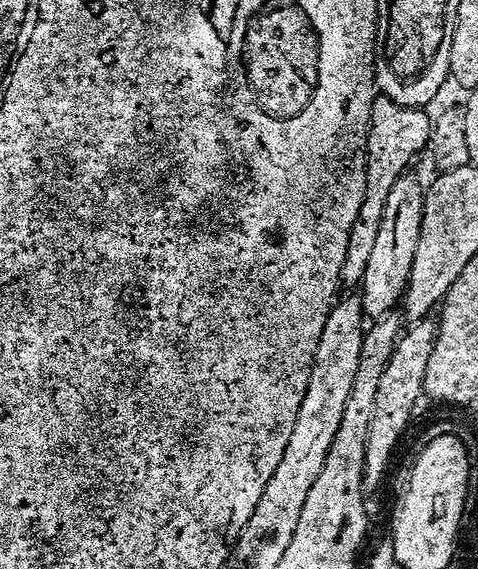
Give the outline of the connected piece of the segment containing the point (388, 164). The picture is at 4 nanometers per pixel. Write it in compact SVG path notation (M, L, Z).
M384 94L374 95L373 103L368 105L369 123L367 139L363 147L367 153L369 165L363 172L365 193L360 200L359 214L355 218L355 226L351 226L351 238L347 238L347 252L340 257L341 284L353 290L360 285L363 270L367 270L367 261L379 231L379 222L383 218L383 206L387 202L387 194L391 194L391 186L406 175L405 167L413 160L413 155L431 140L431 116L421 108L408 108L396 104L391 97Z

